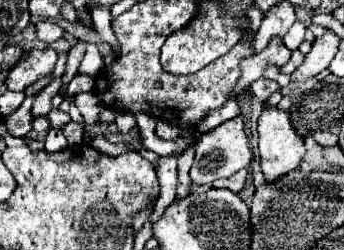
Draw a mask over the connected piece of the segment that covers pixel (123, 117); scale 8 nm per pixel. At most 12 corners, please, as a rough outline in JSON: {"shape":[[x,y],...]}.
{"shape":[[119,112],[115,118],[119,132],[135,126],[135,116]]}

